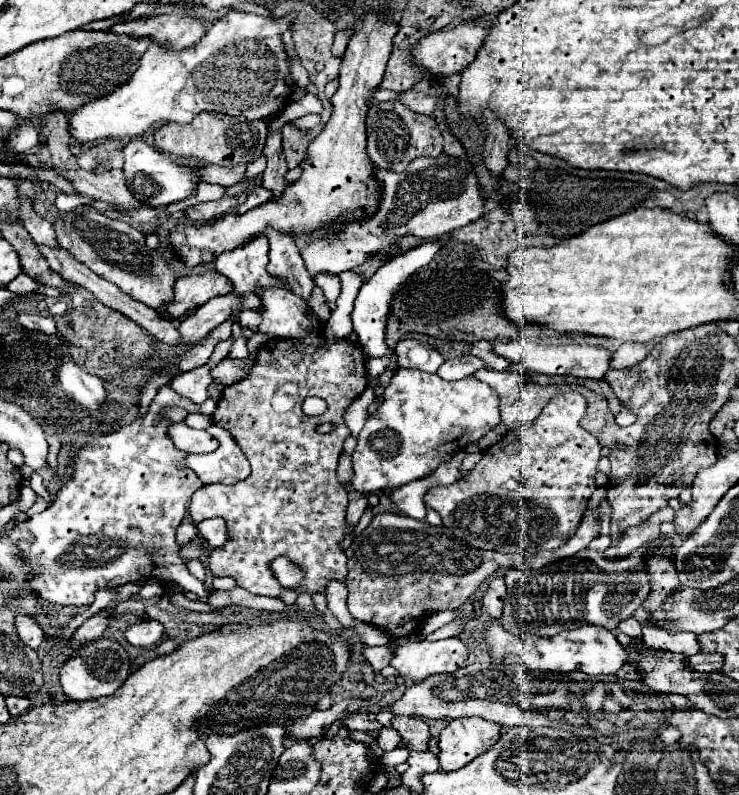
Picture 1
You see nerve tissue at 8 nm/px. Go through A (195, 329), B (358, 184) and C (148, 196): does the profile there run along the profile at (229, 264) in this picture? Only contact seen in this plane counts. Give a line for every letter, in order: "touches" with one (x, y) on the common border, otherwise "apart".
A: touches (240, 296)
B: touches (238, 246)
C: apart

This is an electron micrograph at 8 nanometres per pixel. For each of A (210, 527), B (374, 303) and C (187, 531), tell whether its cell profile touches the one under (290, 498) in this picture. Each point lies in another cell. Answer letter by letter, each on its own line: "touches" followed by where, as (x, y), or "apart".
A: touches (225, 525)
B: touches (363, 350)
C: touches (192, 520)

